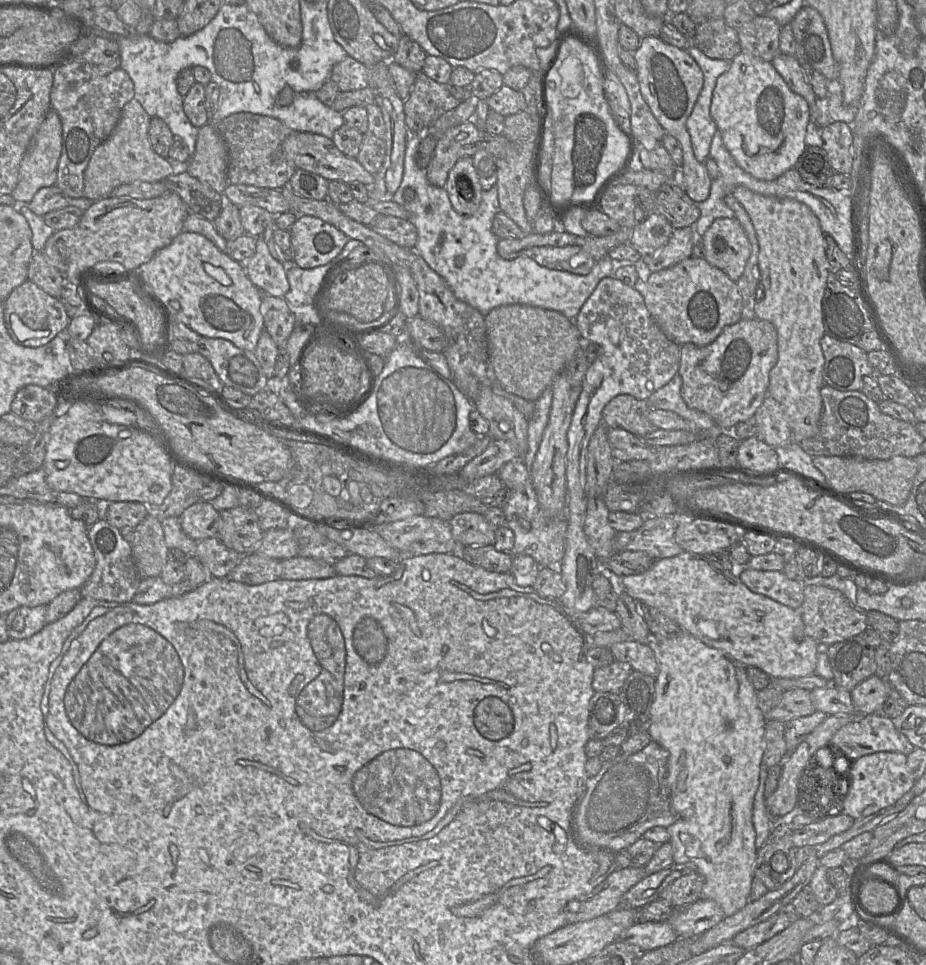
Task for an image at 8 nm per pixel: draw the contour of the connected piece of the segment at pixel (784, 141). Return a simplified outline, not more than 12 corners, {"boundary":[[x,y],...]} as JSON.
{"boundary":[[741,51],[710,114],[735,162],[772,181],[803,153],[806,100]]}

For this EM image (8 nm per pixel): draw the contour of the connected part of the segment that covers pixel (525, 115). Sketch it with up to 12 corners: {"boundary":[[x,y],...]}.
{"boundary":[[536,115],[505,117],[510,142],[496,159],[500,209],[526,234],[523,204],[531,183]]}

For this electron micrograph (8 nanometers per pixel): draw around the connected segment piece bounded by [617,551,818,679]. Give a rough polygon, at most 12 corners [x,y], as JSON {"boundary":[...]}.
{"boundary":[[683,551],[618,579],[771,679],[815,673],[797,609]]}

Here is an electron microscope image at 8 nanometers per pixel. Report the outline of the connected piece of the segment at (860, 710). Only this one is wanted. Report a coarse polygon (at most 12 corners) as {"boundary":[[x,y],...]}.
{"boundary":[[873,675],[851,691],[854,712],[879,712],[891,689]]}

